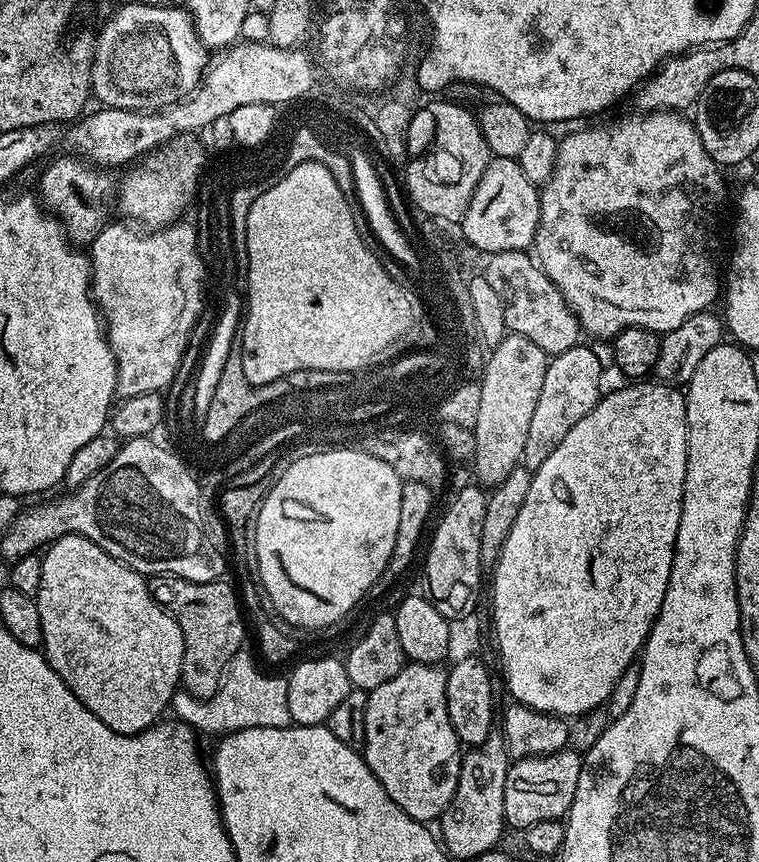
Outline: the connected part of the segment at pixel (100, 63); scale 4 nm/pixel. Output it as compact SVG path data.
M124 4L115 9L108 19L103 21L96 37L96 53L92 55L92 90L97 105L105 108L117 108L118 110L134 110L135 112L154 112L162 108L168 108L178 103L187 93L192 92L203 80L206 69L209 67L209 49L196 36L196 28L192 24L191 15L183 7L167 8L164 4Z

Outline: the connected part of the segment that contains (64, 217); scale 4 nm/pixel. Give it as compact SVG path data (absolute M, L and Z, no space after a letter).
M76 154L60 156L52 161L40 180L42 204L57 217L68 233L69 240L77 246L91 246L94 238L109 223L108 207L113 207L118 196L118 180L109 169L101 168Z

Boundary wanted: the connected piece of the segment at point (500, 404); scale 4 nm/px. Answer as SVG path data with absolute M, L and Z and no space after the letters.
M515 334L505 335L491 349L479 381L481 398L474 427L474 476L481 485L500 484L502 478L506 478L506 474L523 461L526 430L530 430L530 418L534 414L534 406L538 406L538 394L542 394L542 378L546 378L549 359L548 353L534 346L530 338Z

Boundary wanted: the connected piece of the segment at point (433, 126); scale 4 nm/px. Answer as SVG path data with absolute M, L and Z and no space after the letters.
M436 100L425 108L424 105L417 107L408 131L407 155L407 193L433 194L436 198L443 194L442 202L428 200L425 207L437 212L438 220L442 221L445 216L462 220L490 159L479 119L473 113L471 116L462 105L451 104L448 100Z

